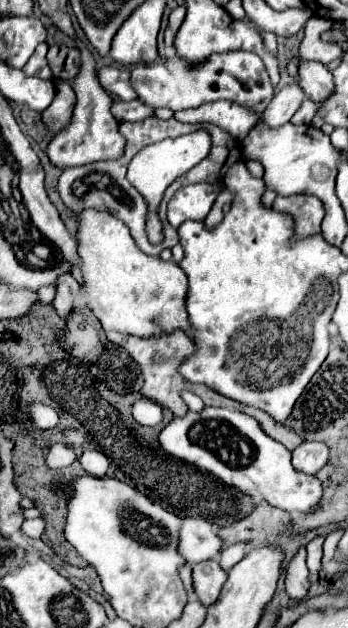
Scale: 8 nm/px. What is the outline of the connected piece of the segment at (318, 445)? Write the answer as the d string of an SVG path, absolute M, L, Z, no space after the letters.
M303 442L293 450L293 466L305 474L317 474L329 460L329 448L323 442Z

